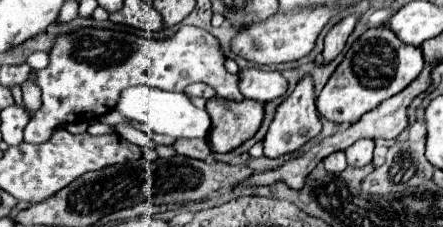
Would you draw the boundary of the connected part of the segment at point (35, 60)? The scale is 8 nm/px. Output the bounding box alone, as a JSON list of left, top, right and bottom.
[26,52,49,70]

